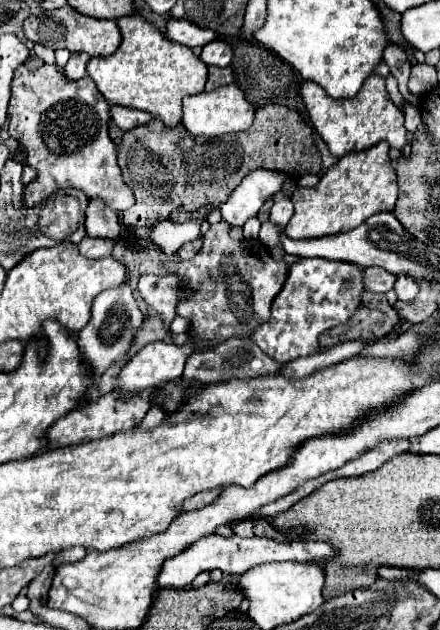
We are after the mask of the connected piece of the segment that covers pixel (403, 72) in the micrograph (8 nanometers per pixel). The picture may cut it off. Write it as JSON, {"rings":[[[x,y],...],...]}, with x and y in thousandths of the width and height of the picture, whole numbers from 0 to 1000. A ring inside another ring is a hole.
{"rings":[[[882,70],[877,73],[877,79],[873,79],[873,98],[882,102],[882,108],[886,108],[886,114],[900,121],[900,127],[905,127],[905,140],[909,140],[909,149],[923,156],[923,159],[932,159],[941,168],[955,168],[955,162],[950,162],[950,152],[941,152],[941,149],[932,149],[932,143],[927,143],[927,121],[932,121],[932,108],[936,108],[936,98],[927,95],[927,86],[909,76],[909,73],[900,73],[900,70]]]}

